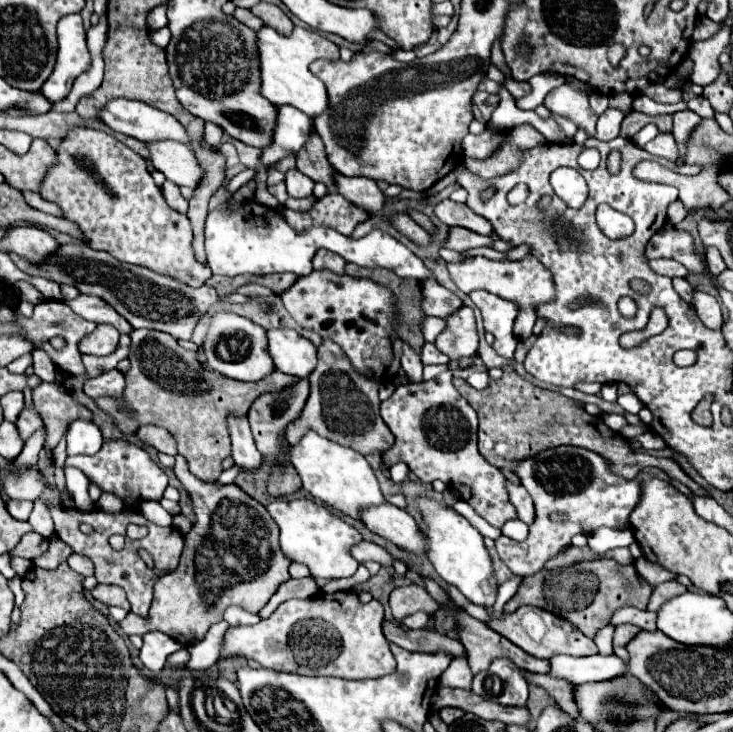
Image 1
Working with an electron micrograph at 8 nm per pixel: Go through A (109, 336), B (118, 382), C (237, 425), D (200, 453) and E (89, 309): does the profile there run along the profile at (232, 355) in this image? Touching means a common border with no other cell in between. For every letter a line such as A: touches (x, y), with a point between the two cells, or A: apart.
A: apart
B: apart
C: apart
D: touches (245, 381)
E: apart

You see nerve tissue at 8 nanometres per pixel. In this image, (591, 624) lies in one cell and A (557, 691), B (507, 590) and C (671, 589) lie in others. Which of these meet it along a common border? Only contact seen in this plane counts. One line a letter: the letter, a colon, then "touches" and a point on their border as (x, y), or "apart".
A: apart
B: touches (512, 595)
C: touches (649, 598)

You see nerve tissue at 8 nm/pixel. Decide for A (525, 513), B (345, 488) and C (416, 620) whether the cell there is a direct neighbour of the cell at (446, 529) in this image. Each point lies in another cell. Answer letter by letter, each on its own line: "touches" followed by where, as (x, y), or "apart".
A: apart
B: apart
C: apart

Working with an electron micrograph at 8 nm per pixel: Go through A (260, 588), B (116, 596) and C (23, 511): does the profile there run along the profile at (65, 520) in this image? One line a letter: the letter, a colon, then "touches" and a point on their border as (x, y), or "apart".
A: touches (155, 583)
B: touches (122, 588)
C: apart

